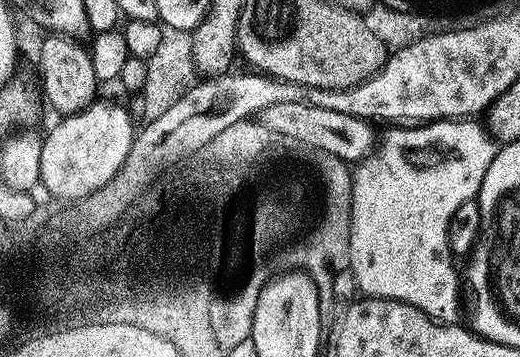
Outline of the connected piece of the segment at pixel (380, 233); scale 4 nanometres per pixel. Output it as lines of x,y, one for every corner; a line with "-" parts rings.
457,119
389,128
392,130
381,141
379,138
375,148
355,166
349,266
363,296
413,305
435,321
452,323
457,320
462,285
456,282
457,262
448,246
448,224
462,203
479,198
482,179
486,179
486,171
498,148
485,126
478,122
476,119

